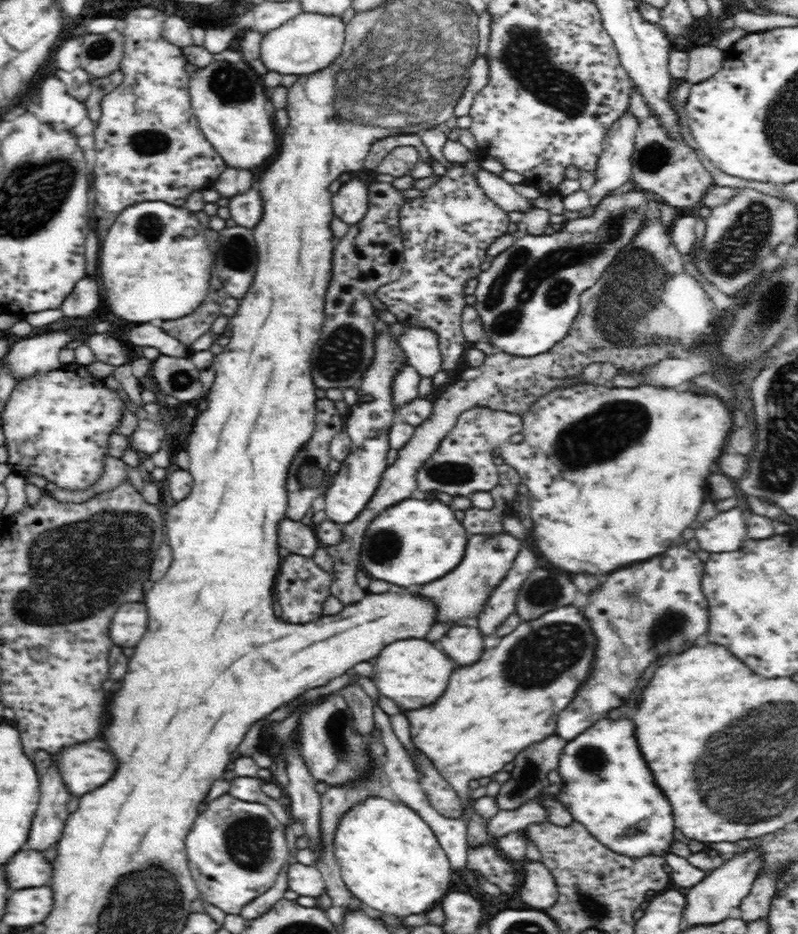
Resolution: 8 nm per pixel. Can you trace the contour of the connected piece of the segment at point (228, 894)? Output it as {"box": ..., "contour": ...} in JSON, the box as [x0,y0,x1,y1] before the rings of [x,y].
{"box":[188,794,290,914],"contour":[[[225,794],[208,804],[208,808],[196,818],[188,838],[188,864],[196,881],[200,900],[217,906],[226,914],[238,914],[242,908],[258,896],[270,890],[277,882],[277,875],[290,858],[285,829],[264,804],[243,802]]]}

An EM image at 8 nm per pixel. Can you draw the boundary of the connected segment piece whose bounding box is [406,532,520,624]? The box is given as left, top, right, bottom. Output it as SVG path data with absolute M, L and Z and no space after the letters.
M494 533L472 535L468 538L464 560L442 580L434 584L426 584L422 588L406 588L408 592L422 592L422 596L430 596L434 604L438 604L438 624L442 622L460 622L466 618L477 618L492 591L502 582L520 550L520 540L510 533Z

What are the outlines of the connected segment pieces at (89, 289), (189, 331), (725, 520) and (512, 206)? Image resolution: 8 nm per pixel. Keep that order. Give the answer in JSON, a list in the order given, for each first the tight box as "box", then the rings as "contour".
[{"box":[60,276,100,316],"contour":[[[86,276],[66,296],[66,300],[62,302],[60,310],[66,316],[88,316],[98,308],[98,300],[100,300],[100,296],[98,296],[96,280]]]},{"box":[160,302,220,345],"contour":[[[202,302],[194,310],[194,314],[184,316],[182,320],[166,320],[160,324],[160,328],[182,344],[190,345],[202,334],[210,331],[210,326],[220,316],[218,304],[220,302]]]},{"box":[694,508,746,552],"contour":[[[740,508],[718,512],[712,520],[694,530],[694,536],[702,550],[732,552],[738,550],[746,538],[746,522]]]},{"box":[475,168,534,213],"contour":[[[482,168],[475,177],[485,195],[491,198],[502,210],[506,212],[518,210],[518,212],[525,213],[534,208],[530,199],[516,192],[514,185],[508,183],[501,175],[493,174]]]}]

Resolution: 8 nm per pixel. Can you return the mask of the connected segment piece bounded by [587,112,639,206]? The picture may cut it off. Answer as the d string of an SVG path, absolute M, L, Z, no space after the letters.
M628 112L621 116L607 130L603 140L602 154L592 171L595 182L588 190L591 206L612 193L613 190L631 182L631 154L634 150L634 136L638 130L638 120Z

